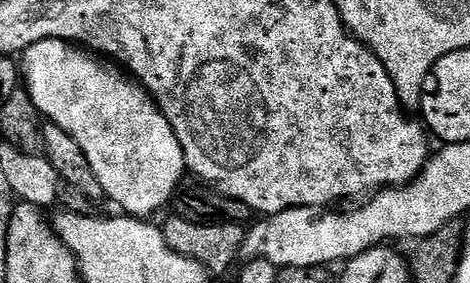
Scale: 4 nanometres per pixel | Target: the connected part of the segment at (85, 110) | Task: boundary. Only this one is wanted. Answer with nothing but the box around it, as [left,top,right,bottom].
[23,40,187,218]

